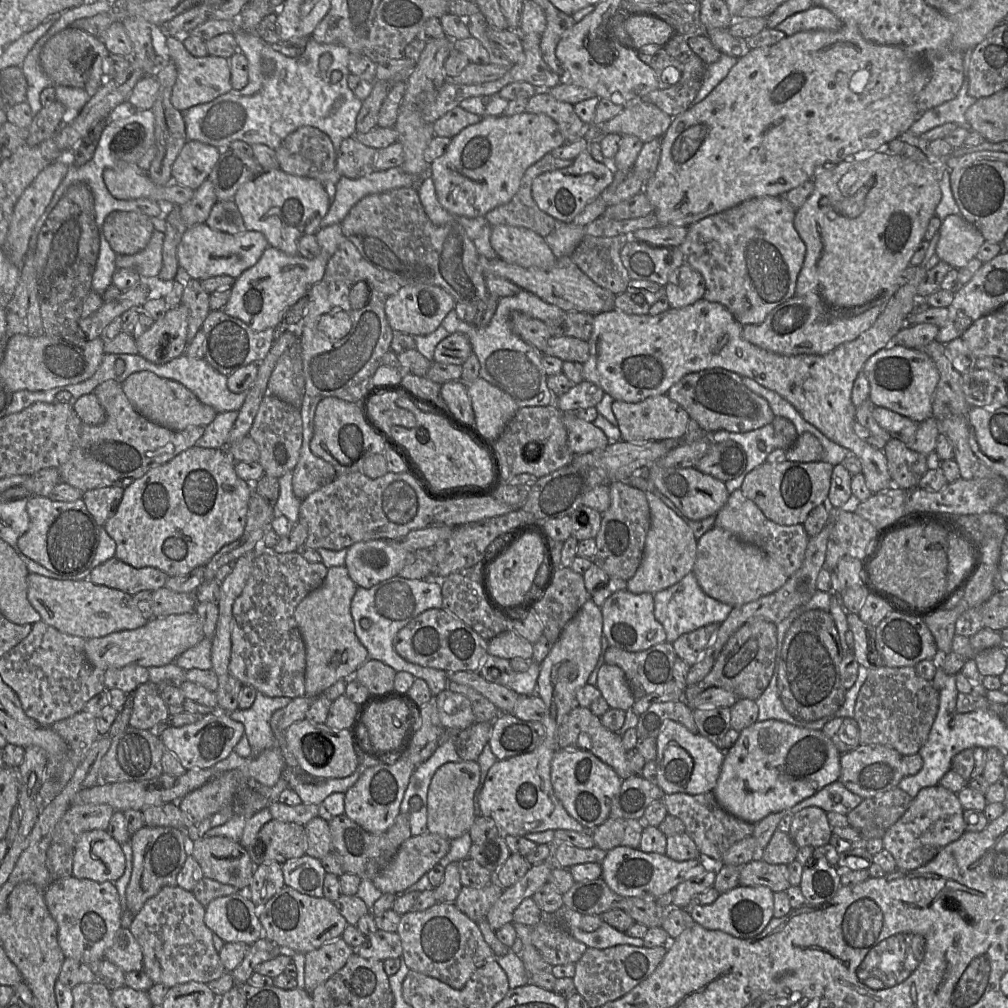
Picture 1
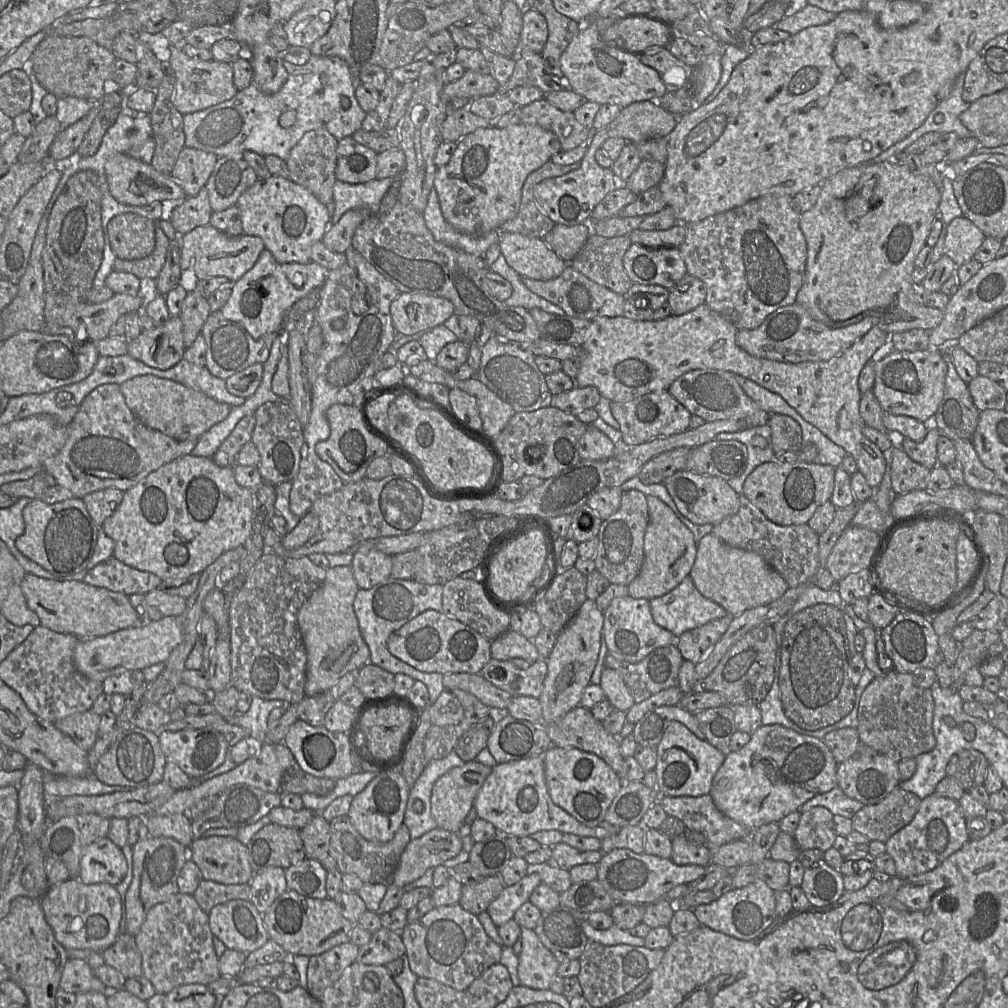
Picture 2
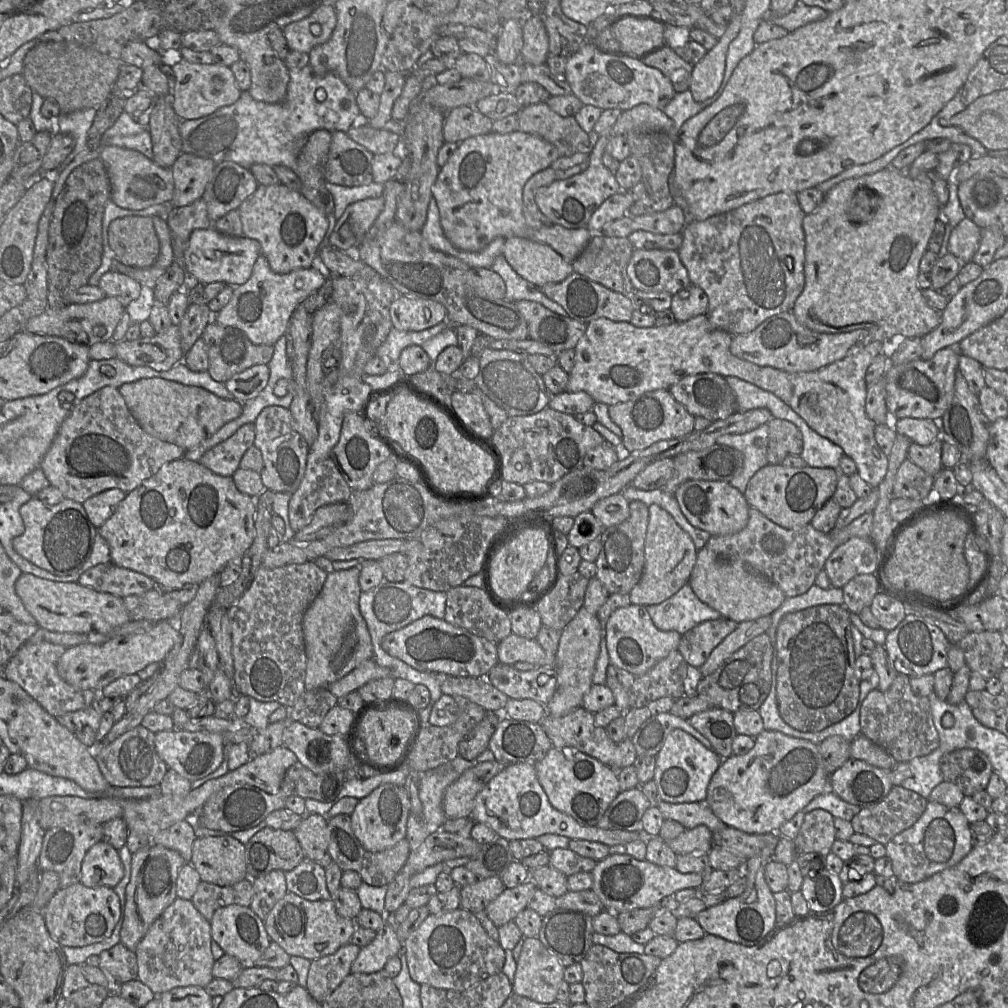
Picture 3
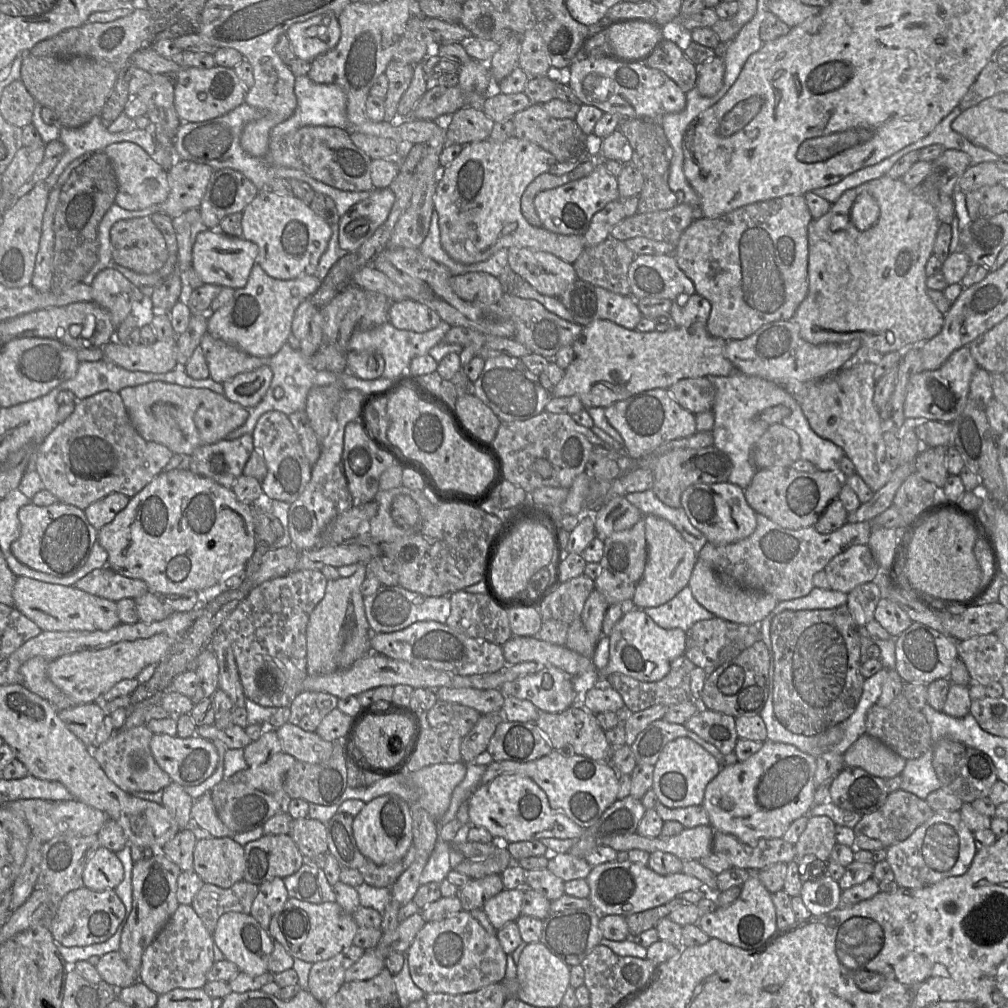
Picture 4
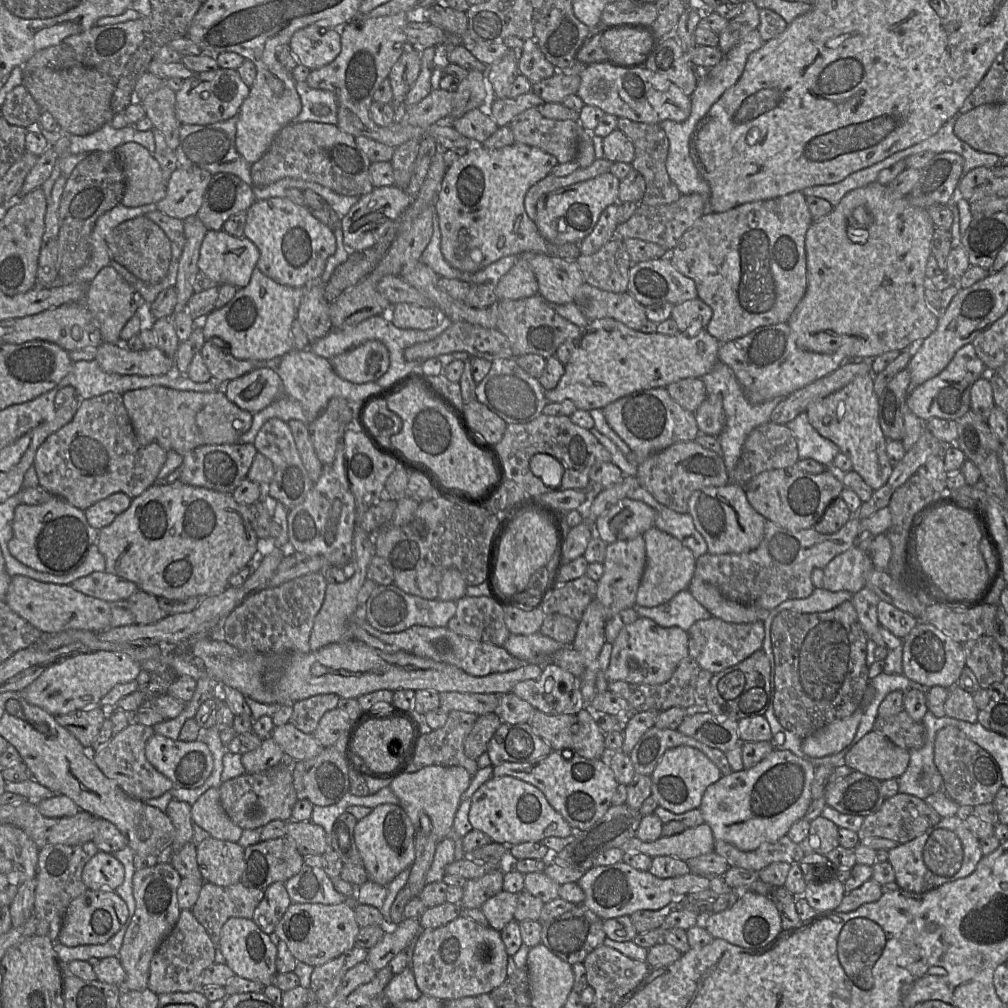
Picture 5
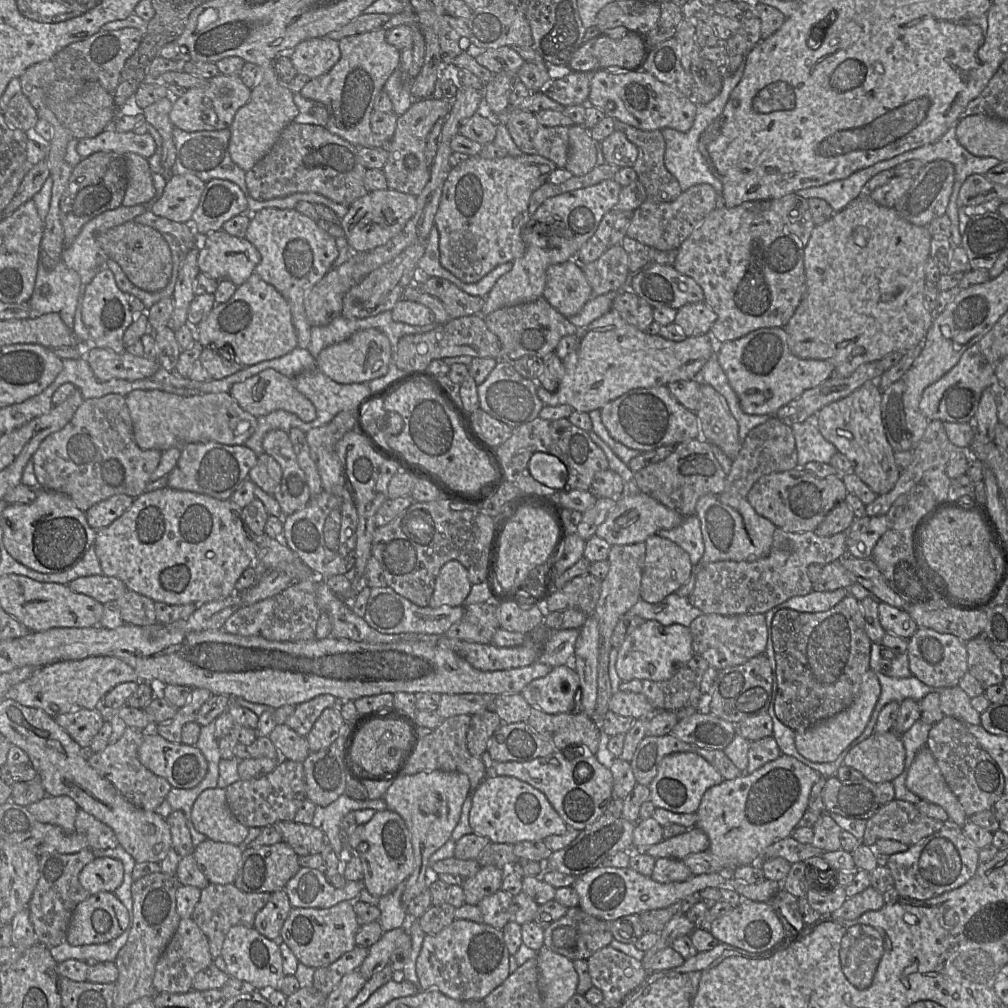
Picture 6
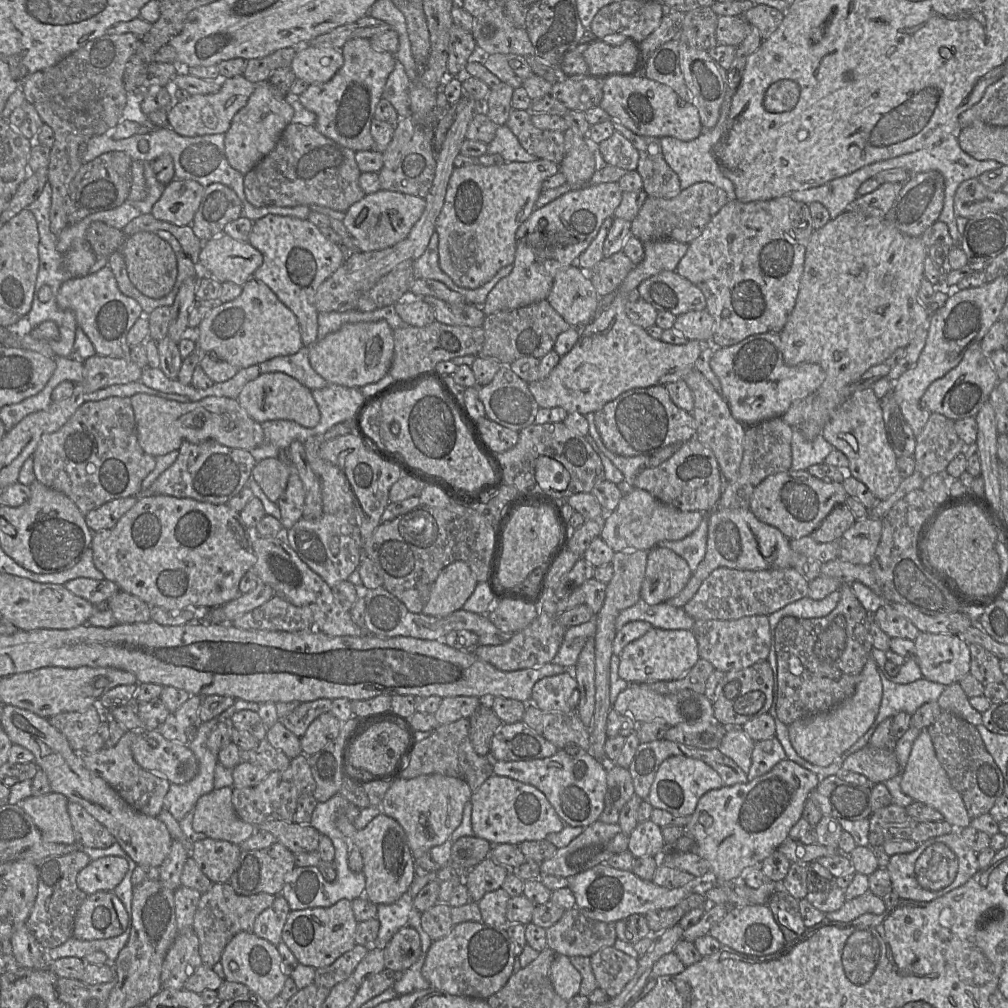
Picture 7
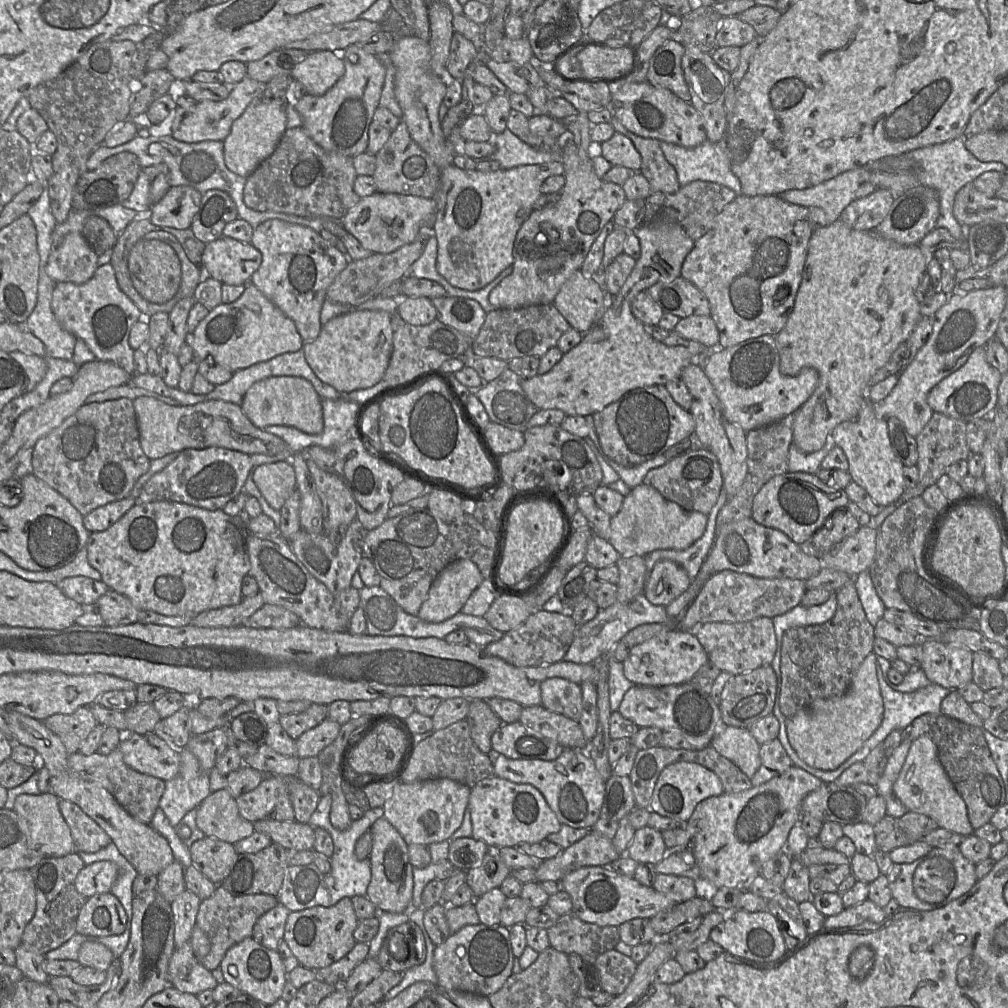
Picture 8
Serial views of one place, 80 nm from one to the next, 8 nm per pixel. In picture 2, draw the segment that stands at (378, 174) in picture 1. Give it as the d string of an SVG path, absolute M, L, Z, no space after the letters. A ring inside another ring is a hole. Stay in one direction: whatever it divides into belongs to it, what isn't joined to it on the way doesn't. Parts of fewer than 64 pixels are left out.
M394 178L372 179L365 183L350 184L336 180L333 184L334 224L348 210L363 208L377 214L379 204L394 182Z

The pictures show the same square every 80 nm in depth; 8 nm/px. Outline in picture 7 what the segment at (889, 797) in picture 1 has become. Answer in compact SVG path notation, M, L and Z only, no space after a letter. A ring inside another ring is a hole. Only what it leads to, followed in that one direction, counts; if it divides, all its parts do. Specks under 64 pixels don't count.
M894 803L883 807L869 817L869 846L882 847L889 841L913 841L918 845L926 840L956 831L945 820L919 821L908 815L906 809Z

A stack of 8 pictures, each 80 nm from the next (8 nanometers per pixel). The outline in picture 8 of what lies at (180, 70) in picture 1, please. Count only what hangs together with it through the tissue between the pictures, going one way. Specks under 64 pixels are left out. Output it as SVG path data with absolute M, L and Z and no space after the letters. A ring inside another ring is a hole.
M246 75L240 82L230 86L229 96L222 101L205 100L190 107L177 106L171 124L173 138L186 143L224 141L231 131L233 122L252 102L262 97L264 85Z

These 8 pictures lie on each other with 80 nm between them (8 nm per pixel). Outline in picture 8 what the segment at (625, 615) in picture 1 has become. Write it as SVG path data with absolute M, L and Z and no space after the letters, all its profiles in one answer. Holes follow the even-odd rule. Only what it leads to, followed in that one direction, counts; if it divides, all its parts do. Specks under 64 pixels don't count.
M670 629L634 646L623 661L623 673L634 685L682 684L689 682L707 662L707 654L692 632Z

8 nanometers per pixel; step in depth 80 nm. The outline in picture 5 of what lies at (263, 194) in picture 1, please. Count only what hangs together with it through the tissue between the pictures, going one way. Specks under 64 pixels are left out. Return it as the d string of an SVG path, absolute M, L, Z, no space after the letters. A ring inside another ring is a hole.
M288 197L256 200L246 211L244 237L259 249L256 267L277 283L291 287L319 281L328 257L336 251L333 231L316 219L307 206L296 205Z

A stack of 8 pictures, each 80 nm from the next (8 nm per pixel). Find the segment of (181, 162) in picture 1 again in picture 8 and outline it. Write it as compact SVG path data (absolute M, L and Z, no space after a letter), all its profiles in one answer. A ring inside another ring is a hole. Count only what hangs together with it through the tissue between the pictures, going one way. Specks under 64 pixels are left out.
M172 186L150 209L150 221L157 226L176 229L191 227L202 193L190 186Z

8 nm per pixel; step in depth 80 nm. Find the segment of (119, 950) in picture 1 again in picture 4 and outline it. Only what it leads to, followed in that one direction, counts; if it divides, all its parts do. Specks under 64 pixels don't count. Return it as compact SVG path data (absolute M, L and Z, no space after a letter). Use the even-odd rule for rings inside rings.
M113 951L102 955L95 966L102 981L116 989L134 984L137 974L128 966L120 951Z

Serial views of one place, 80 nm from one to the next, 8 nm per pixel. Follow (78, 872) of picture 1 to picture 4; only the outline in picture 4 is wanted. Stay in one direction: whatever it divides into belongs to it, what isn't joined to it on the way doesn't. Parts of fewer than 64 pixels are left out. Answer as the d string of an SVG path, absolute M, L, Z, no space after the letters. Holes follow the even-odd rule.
M100 846L87 861L82 880L93 891L115 889L123 880L124 868L116 853Z

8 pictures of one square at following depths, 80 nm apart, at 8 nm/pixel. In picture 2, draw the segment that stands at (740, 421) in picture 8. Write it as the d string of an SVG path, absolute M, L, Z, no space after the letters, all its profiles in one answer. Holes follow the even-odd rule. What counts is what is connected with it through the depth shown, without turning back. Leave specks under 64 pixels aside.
M793 303L768 315L759 327L739 330L736 343L742 350L758 358L793 364L820 362L827 361L850 347L872 327L872 318L866 317L856 324L833 328L814 319L802 306Z

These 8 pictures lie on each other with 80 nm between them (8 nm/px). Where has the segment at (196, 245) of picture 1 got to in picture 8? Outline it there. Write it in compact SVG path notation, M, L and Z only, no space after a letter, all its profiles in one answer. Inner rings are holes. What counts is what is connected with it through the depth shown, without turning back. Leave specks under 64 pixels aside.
M221 236L205 246L202 255L201 268L206 276L220 281L222 284L244 285L250 283L252 274L257 271L262 262L262 254L251 243Z

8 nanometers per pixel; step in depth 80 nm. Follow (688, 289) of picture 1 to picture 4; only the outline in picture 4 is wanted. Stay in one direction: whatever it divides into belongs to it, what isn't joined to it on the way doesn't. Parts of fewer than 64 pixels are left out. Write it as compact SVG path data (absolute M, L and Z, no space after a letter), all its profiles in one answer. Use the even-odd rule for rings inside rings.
M697 293L691 296L681 294L678 299L672 303L670 316L677 327L689 328L695 322L706 324L710 312L711 304L706 298ZM679 299L684 302L685 305L680 305L678 302Z

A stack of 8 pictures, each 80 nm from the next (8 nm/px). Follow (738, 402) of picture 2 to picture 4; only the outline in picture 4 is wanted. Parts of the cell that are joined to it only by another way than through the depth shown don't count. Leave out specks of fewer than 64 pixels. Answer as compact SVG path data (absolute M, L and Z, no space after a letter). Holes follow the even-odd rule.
M709 377L682 379L668 390L681 407L694 415L712 410L716 390Z

